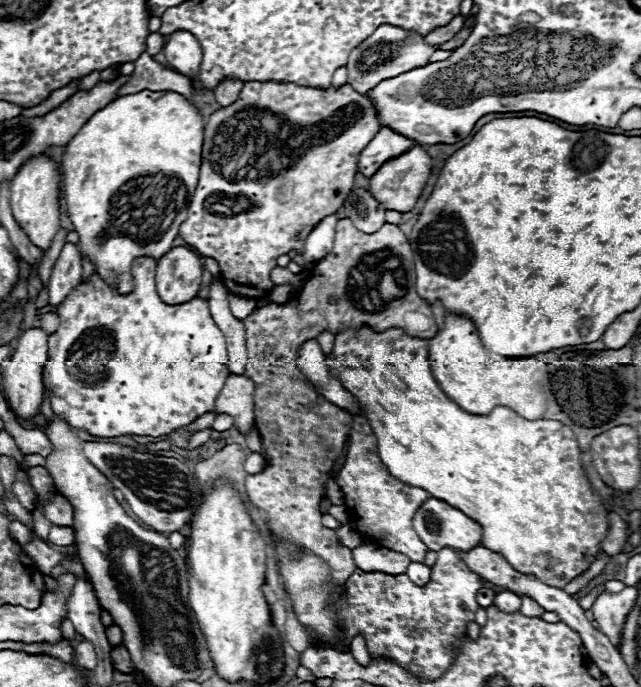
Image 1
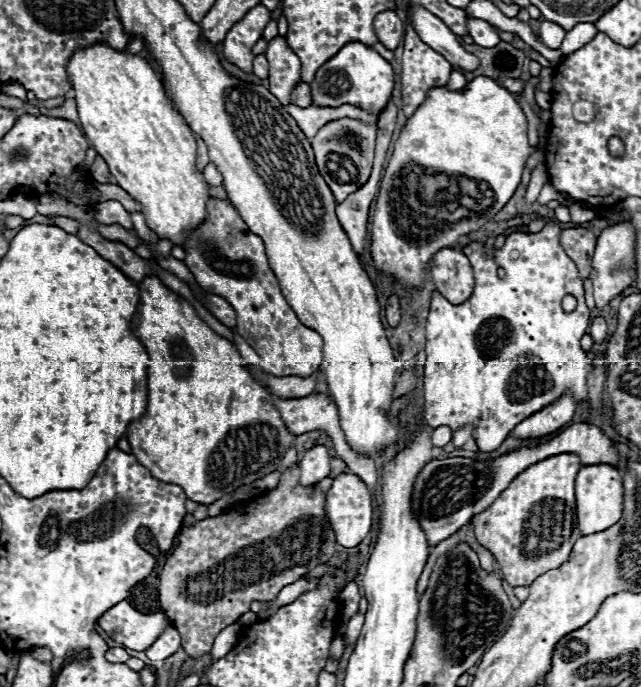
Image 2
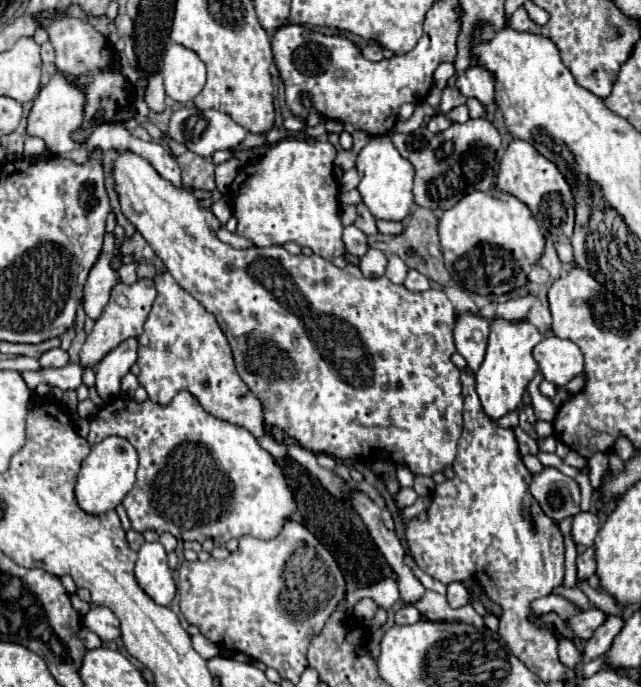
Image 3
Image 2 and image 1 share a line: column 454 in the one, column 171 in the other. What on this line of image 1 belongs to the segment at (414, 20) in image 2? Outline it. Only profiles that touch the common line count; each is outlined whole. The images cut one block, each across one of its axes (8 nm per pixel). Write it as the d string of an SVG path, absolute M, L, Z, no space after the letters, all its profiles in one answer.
M174 32L166 38L168 40L164 44L164 54L168 66L178 74L194 80L202 62L202 48L198 40L190 32Z

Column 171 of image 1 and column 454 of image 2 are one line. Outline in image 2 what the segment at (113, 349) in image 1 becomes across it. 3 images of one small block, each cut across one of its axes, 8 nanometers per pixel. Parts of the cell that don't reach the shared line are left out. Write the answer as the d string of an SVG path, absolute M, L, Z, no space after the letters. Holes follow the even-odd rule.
M548 222L544 226L544 230L536 232L536 234L524 234L524 232L514 232L510 236L506 236L506 242L502 248L494 248L494 258L484 258L484 242L470 242L462 252L466 254L466 258L470 260L472 264L472 270L474 270L474 280L476 280L476 286L474 286L474 292L472 296L462 302L462 304L450 304L444 296L438 294L438 290L434 290L432 294L432 302L430 302L430 312L428 312L428 322L426 322L426 362L424 362L424 418L426 418L426 424L436 428L436 426L448 426L450 430L460 430L462 426L470 424L472 426L472 436L478 444L480 450L484 452L490 452L490 450L496 450L504 438L510 434L510 430L520 424L524 418L532 416L534 412L542 410L544 406L552 404L554 400L558 400L568 388L576 394L578 400L586 400L588 396L588 388L586 388L586 378L592 370L592 364L590 360L586 358L584 350L580 348L580 338L586 334L586 328L590 324L590 312L588 312L588 306L584 302L584 286L582 286L582 280L578 276L578 268L576 264L566 256L562 244L560 244L560 234L562 234L562 228L554 222ZM498 268L502 268L506 272L506 278L500 282L498 280ZM566 294L572 294L576 296L578 300L578 308L570 314L564 314L562 312L562 298Z

